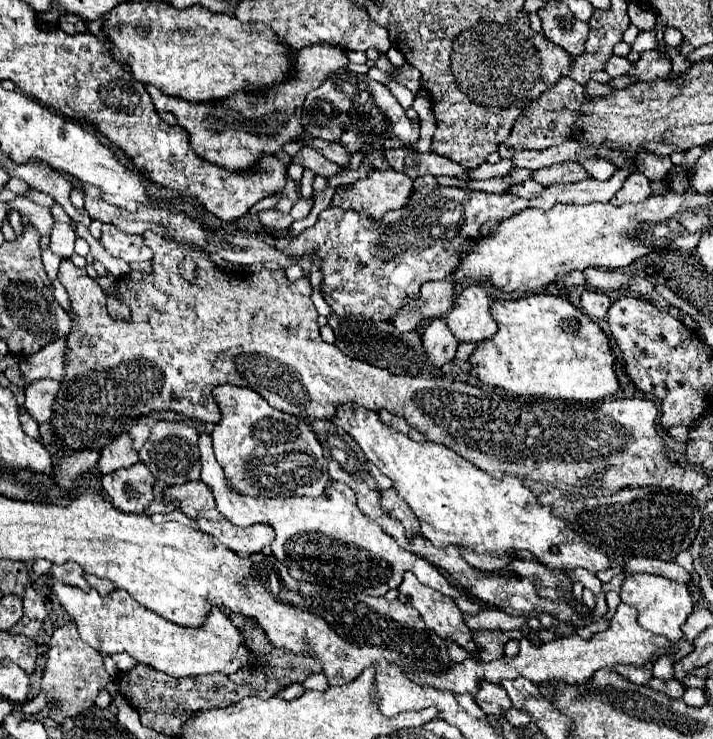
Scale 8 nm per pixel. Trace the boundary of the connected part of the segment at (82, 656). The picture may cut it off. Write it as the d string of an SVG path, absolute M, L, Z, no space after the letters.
M65 623L63 627L59 627L49 641L49 659L47 659L45 675L41 679L41 689L47 691L47 701L61 703L61 709L51 713L51 717L57 723L63 723L65 717L91 709L97 693L105 689L107 681L111 681L111 677L105 671L101 653L79 639L75 623Z

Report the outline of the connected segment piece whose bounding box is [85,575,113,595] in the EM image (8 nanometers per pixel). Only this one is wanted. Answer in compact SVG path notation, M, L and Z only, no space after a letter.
M85 575L85 579L89 581L89 585L93 589L97 589L101 595L109 595L113 589L111 589L111 583L107 579L99 579L99 577L93 577L93 575Z

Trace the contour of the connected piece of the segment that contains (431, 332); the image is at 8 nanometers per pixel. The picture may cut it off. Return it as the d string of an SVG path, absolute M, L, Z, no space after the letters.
M433 319L423 333L423 347L429 355L429 363L437 363L437 367L441 367L441 363L449 363L449 359L455 357L457 345L459 341L443 319Z

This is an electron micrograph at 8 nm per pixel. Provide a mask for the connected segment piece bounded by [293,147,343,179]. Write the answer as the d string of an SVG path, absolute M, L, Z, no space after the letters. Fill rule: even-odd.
M303 147L303 149L293 157L293 163L301 163L303 167L315 171L317 175L321 175L321 177L325 177L325 179L335 177L337 173L343 171L337 163L329 161L329 159L323 157L317 149L311 149L311 147Z

